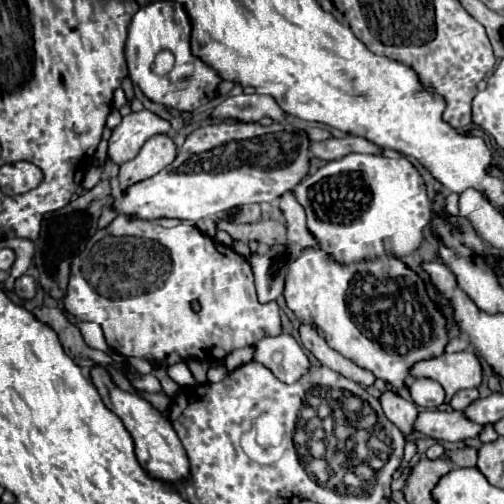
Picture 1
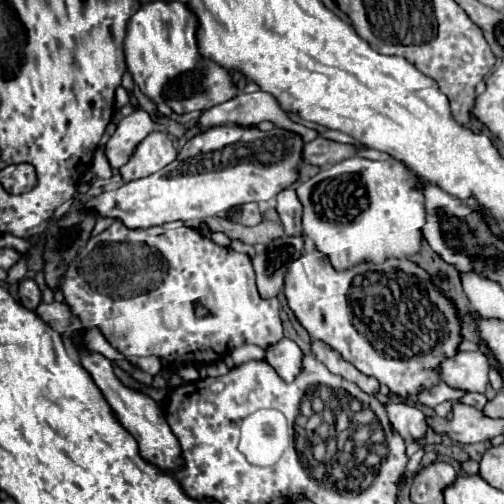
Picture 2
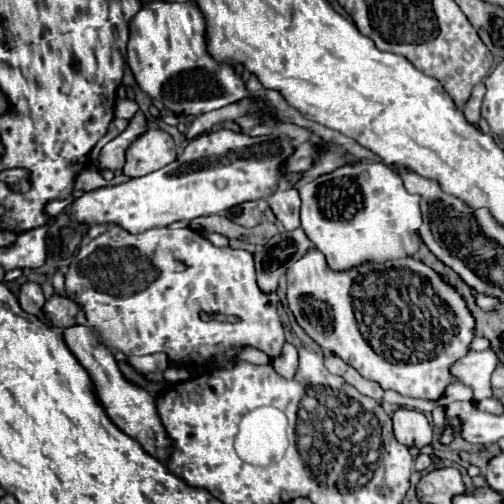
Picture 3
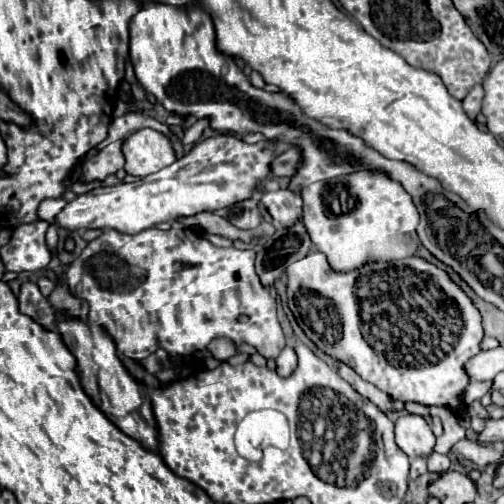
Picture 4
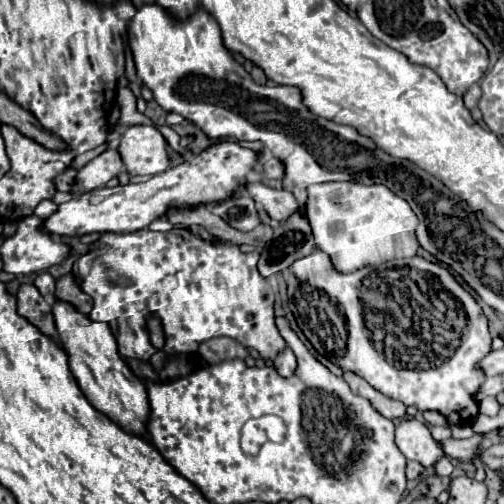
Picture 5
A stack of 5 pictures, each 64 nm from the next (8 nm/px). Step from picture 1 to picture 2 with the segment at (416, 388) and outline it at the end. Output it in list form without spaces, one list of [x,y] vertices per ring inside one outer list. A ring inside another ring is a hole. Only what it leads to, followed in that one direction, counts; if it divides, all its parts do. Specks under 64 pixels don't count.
[[[444,382],[432,386],[432,388],[424,388],[418,392],[418,402],[428,406],[428,408],[434,408],[438,404],[442,404],[444,400],[458,400],[460,396],[464,396],[462,390],[454,390],[454,388],[448,388]]]

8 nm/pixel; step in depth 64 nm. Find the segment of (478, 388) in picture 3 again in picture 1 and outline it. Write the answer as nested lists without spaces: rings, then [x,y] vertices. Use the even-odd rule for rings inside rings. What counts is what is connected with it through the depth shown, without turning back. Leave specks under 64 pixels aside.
[[[472,350],[456,354],[440,354],[430,360],[420,360],[410,368],[412,378],[432,378],[442,384],[446,398],[452,398],[462,388],[478,388],[482,382],[482,366]]]

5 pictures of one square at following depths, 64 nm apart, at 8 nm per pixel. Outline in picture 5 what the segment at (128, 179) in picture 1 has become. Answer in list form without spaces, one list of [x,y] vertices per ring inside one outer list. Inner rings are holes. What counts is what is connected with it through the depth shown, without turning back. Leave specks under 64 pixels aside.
[[[130,126],[118,148],[128,174],[154,176],[170,166],[168,142],[154,126]]]

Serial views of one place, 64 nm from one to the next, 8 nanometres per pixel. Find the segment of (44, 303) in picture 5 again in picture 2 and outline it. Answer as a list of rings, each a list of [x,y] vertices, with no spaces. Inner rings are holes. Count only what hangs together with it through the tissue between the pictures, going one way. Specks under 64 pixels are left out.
[[[30,278],[22,280],[18,284],[18,298],[22,302],[22,306],[26,306],[28,310],[36,310],[36,306],[42,302],[42,296],[40,296],[40,290],[38,290],[38,284]]]

